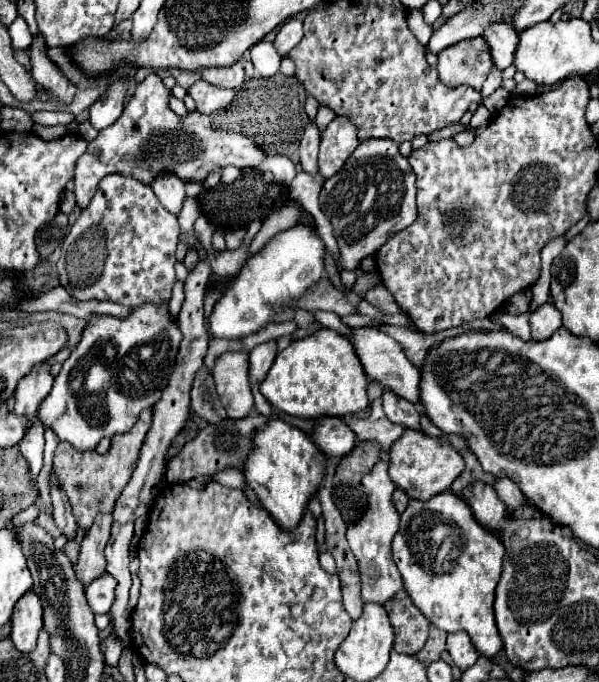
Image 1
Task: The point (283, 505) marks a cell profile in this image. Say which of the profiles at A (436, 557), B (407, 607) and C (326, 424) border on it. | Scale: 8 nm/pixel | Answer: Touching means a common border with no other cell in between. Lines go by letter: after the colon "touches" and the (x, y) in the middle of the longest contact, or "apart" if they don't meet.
A: apart
B: apart
C: touches (317, 446)

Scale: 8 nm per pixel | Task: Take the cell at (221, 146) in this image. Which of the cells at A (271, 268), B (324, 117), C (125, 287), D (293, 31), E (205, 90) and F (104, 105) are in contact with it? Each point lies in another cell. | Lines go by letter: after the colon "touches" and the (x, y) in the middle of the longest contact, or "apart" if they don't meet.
A: apart
B: apart
C: touches (113, 174)
D: apart
E: touches (203, 112)
F: touches (116, 119)

